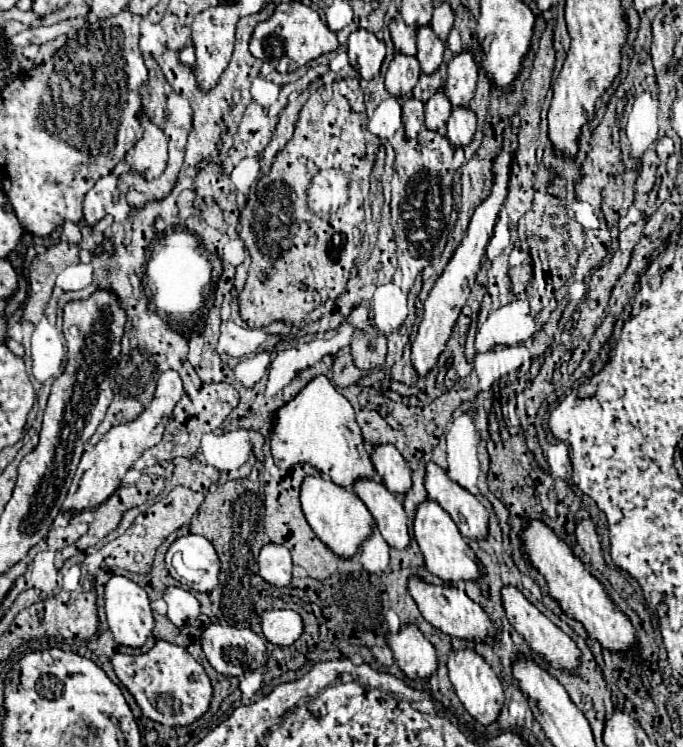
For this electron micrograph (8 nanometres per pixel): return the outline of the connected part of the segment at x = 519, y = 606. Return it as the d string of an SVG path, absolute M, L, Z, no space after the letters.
M506 586L502 588L502 604L506 610L506 616L510 620L510 624L516 628L518 634L522 634L526 640L530 640L532 648L542 654L552 666L556 668L566 668L566 670L574 670L578 666L578 656L580 650L576 648L576 644L570 640L570 636L566 636L558 626L554 626L532 602L528 602L524 598L524 594L514 588L514 586Z

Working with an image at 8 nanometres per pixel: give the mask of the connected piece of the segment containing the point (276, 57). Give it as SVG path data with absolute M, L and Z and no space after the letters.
M300 2L278 4L268 20L256 24L252 40L250 40L250 54L268 62L282 74L292 72L292 70L304 66L306 62L318 58L320 54L332 52L336 48L338 48L336 34L328 30L328 26L320 20L316 10L312 10L310 6L304 6Z

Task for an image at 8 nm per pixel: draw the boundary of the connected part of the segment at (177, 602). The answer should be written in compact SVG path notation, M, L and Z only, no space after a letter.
M170 586L170 588L166 588L162 598L168 604L168 618L176 626L192 624L200 614L200 604L188 590Z

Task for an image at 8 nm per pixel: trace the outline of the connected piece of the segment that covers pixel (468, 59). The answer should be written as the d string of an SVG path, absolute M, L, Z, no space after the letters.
M462 50L448 62L448 78L444 84L444 92L450 98L452 106L466 106L476 88L478 80L478 64L470 50Z

